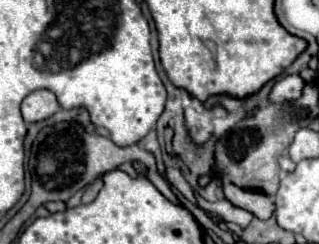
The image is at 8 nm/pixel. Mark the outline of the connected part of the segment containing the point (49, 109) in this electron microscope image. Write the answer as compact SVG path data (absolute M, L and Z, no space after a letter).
M34 91L22 101L22 117L26 123L36 123L52 117L58 111L58 101L52 91Z

